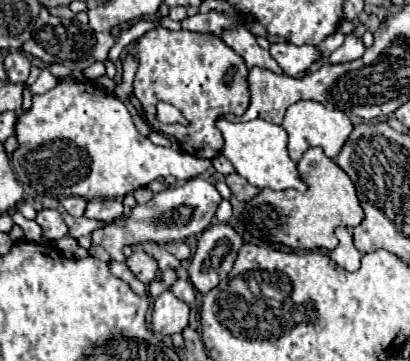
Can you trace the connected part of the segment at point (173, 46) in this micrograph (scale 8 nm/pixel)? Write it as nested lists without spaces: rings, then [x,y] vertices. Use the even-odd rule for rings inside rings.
[[[158,28],[140,36],[130,54],[138,62],[136,78],[134,78],[134,96],[142,102],[146,122],[166,134],[172,136],[180,148],[192,156],[214,158],[222,150],[222,134],[214,126],[216,118],[224,114],[242,116],[250,104],[248,92],[248,68],[244,60],[226,46],[218,36],[212,34],[196,34],[196,32],[172,32],[166,28]],[[168,102],[176,106],[188,124],[162,124],[156,118],[156,104]]]

